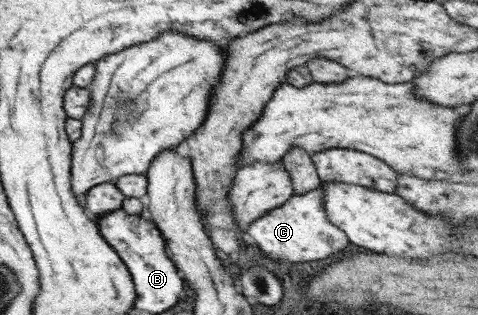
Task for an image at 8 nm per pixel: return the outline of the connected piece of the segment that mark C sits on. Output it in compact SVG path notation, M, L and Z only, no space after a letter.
M315 186L307 194L293 195L279 208L269 210L261 218L255 218L247 230L247 237L271 260L281 264L295 264L323 260L334 252L339 252L351 243L347 234L329 222L323 208L323 186Z

